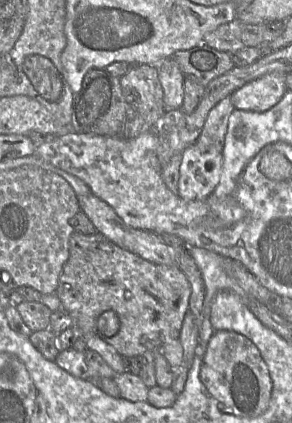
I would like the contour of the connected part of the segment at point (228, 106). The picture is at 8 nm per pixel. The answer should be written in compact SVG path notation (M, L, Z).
M232 95L221 100L208 114L197 145L209 151L222 152L225 144L229 118L238 110L235 108Z

